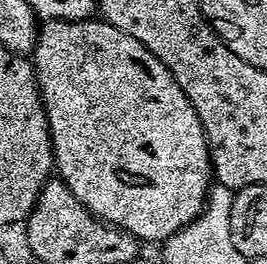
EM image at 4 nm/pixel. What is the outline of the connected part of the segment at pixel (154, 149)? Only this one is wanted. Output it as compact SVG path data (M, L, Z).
M91 18L80 22L48 20L38 29L38 40L34 43L32 63L34 77L38 80L38 93L42 96L42 105L50 127L50 141L54 147L54 167L57 179L65 182L68 190L76 194L78 201L91 214L103 220L105 224L115 224L116 227L130 232L140 242L166 240L174 232L179 232L181 228L188 226L201 214L212 183L210 151L204 134L204 126L200 126L200 118L192 102L188 102L188 94L180 90L180 82L176 82L172 70L168 70L168 66L164 66L164 62L160 62L160 58L156 58L156 54L152 54L152 50L144 46L144 42L136 42L132 34L112 26L107 20L101 18Z

